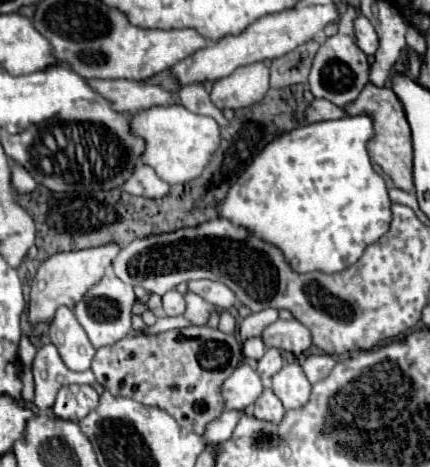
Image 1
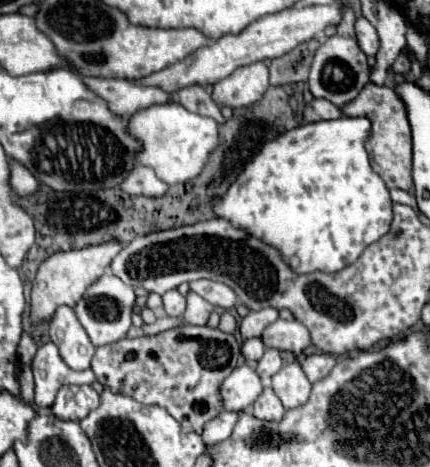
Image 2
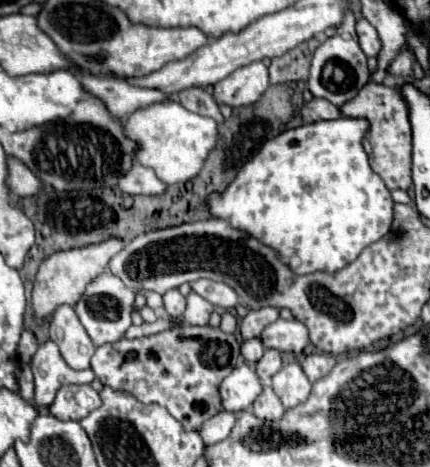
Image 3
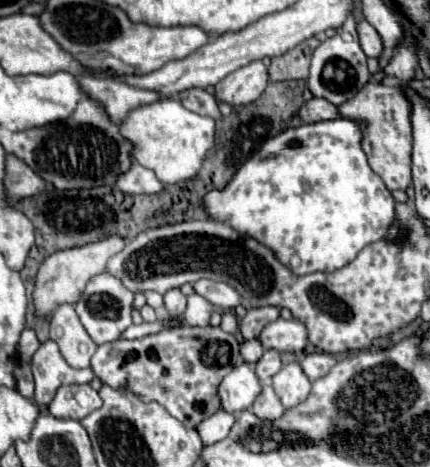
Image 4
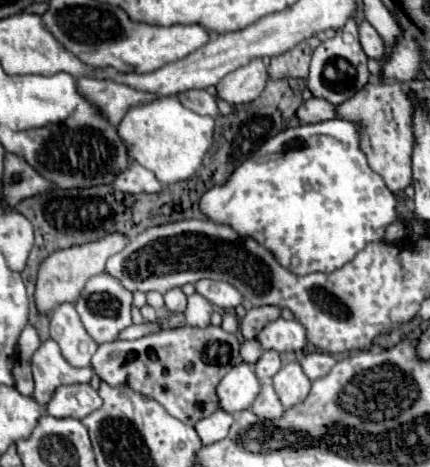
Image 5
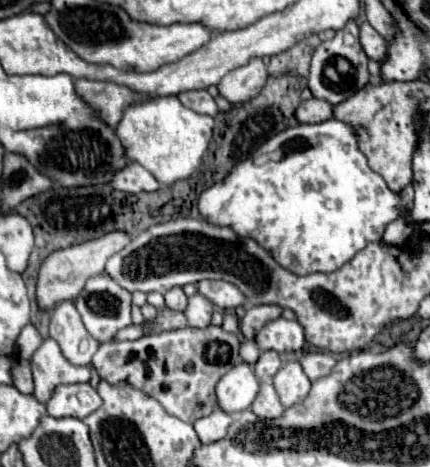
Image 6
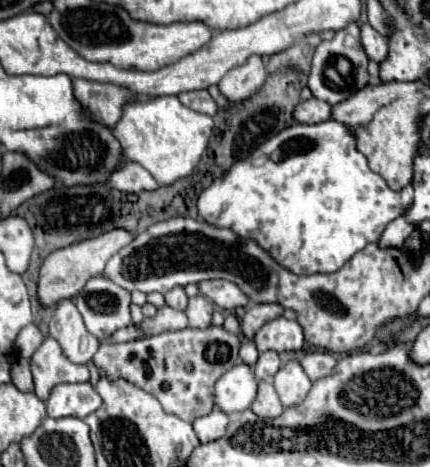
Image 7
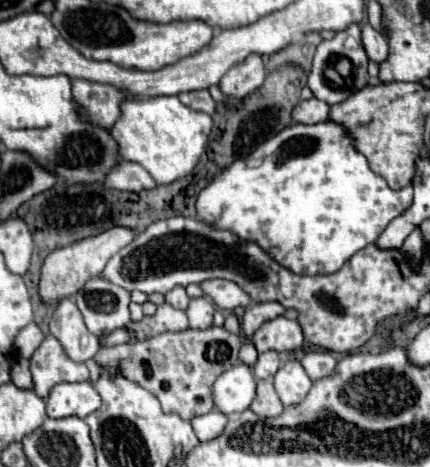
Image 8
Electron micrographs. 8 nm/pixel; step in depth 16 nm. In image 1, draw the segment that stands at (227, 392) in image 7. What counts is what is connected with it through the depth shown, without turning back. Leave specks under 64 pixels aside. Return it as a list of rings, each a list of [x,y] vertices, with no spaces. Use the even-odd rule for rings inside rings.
[[[248,364],[238,366],[224,382],[224,400],[228,410],[246,410],[262,394],[262,380]]]

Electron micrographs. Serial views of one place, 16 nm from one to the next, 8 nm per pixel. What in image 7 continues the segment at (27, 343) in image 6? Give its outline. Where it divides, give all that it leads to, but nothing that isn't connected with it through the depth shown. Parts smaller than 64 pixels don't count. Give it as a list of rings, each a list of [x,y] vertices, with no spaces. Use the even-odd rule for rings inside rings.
[[[28,324],[28,326],[24,326],[22,330],[20,330],[20,334],[18,334],[18,338],[16,338],[16,350],[18,350],[18,354],[22,356],[22,358],[26,358],[26,360],[30,360],[32,358],[32,354],[36,352],[36,348],[42,344],[42,334],[40,334],[40,330],[34,326],[34,324]]]

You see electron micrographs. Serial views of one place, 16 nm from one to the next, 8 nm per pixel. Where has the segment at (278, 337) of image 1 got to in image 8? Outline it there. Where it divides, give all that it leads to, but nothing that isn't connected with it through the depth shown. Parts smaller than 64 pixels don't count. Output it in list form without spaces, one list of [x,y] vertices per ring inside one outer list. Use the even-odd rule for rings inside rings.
[[[278,316],[260,328],[252,336],[252,342],[258,348],[258,352],[266,352],[266,350],[292,352],[292,350],[302,348],[304,334],[302,334],[302,328],[296,320],[288,320],[284,316]]]

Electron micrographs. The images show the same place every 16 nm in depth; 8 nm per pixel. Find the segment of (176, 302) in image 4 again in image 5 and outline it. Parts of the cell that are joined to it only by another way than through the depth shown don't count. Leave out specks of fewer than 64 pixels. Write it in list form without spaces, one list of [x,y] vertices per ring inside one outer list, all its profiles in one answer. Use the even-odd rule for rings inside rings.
[[[172,288],[170,292],[166,292],[164,302],[166,302],[168,312],[172,314],[182,314],[186,310],[186,296],[182,294],[180,288]]]

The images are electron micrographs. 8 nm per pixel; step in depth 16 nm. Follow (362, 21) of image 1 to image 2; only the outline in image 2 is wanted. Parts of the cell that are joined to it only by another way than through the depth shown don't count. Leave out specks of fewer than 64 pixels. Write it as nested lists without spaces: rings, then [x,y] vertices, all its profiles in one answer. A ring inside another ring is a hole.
[[[364,16],[356,18],[356,38],[358,38],[358,44],[360,48],[364,50],[366,56],[374,56],[378,46],[380,46],[380,40],[378,40],[378,34],[374,30],[374,26],[364,20]]]

